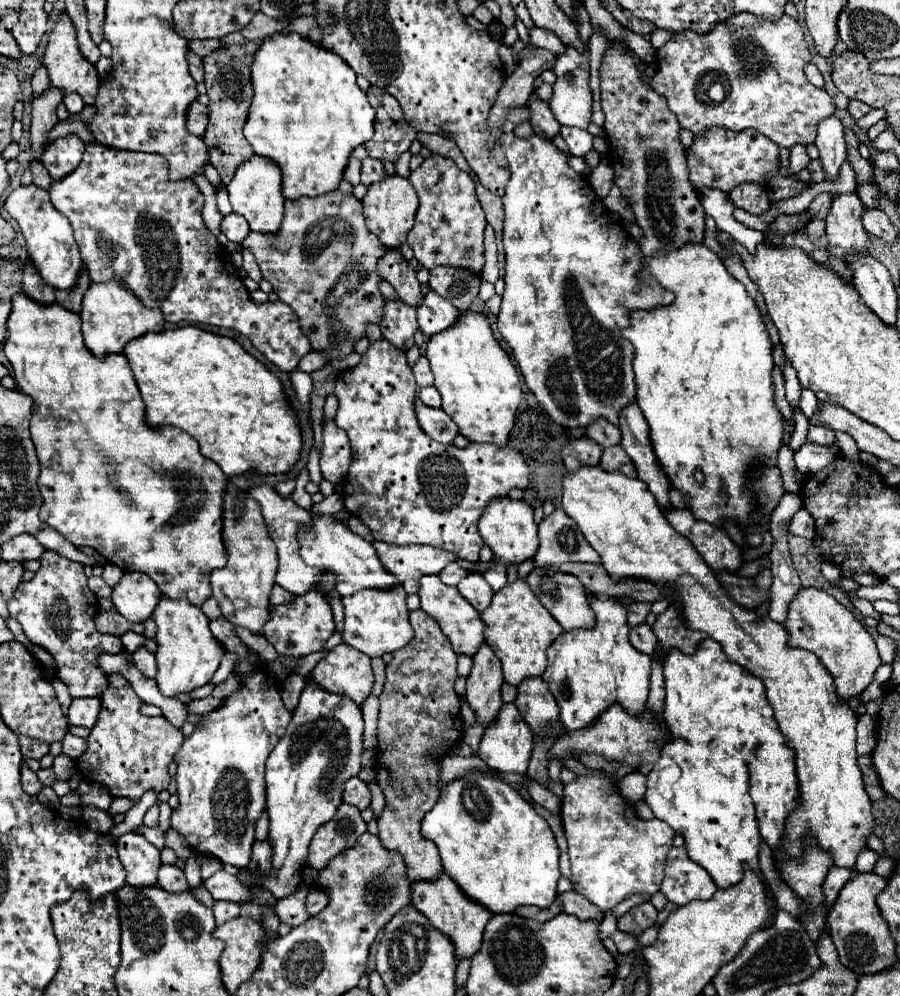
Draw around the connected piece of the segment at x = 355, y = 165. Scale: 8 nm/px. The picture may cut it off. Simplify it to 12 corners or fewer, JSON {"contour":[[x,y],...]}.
{"contour":[[352,157],[344,179],[352,185],[360,183],[362,161]]}

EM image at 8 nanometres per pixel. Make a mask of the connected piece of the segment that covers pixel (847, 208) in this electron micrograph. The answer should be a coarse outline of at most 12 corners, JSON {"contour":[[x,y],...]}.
{"contour":[[856,193],[838,195],[826,219],[830,255],[868,253]]}

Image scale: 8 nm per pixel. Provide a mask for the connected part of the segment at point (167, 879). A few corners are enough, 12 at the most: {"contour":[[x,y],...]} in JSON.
{"contour":[[162,865],[158,887],[168,893],[190,889],[182,869]]}

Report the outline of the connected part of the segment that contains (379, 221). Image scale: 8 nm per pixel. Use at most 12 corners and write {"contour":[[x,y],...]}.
{"contour":[[398,175],[368,187],[366,227],[400,249],[418,197]]}

